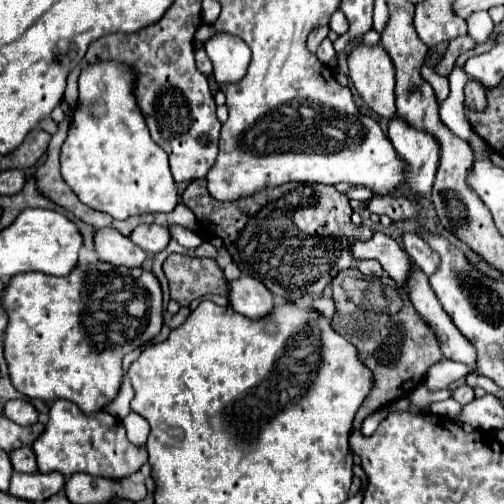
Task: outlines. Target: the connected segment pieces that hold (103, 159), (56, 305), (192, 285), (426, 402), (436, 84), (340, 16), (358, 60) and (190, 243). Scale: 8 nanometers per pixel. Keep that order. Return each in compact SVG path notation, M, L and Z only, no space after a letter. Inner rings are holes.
M103 61L101 65L87 65L79 75L79 101L75 109L73 129L69 131L61 149L61 175L75 195L97 211L105 211L115 219L127 219L143 213L165 213L177 205L177 189L169 171L165 151L151 139L145 117L133 101L131 73L117 63Z
M103 261L79 265L65 277L21 273L7 283L3 307L9 315L9 325L5 329L5 359L15 389L29 399L69 399L85 415L101 411L119 395L123 383L123 355L137 349L141 341L155 337L163 327L163 295L153 273L139 267L115 267Z
M169 255L163 263L163 271L169 281L171 299L175 299L183 307L189 307L193 299L203 297L207 293L229 293L223 269L215 263L215 259Z
M417 385L411 393L409 393L409 399L413 405L419 405L419 407L430 407L433 403L446 400L451 397L451 393L448 389L430 392L423 387L423 385Z
M423 65L421 68L421 75L425 77L425 81L433 87L433 91L435 91L435 95L437 95L437 101L439 101L439 103L441 103L443 99L447 99L447 97L449 97L449 81L447 81L447 77L437 75L435 71L428 68L426 65Z
M337 9L337 11L331 15L329 27L331 27L337 35L343 35L343 33L345 33L345 29L347 29L347 17L345 17L345 13L343 13L341 9Z
M359 43L353 53L349 55L349 77L357 89L357 93L361 95L361 99L369 105L371 111L375 111L379 117L391 117L395 113L395 69L393 63L389 59L389 55L385 53L385 49L381 45L369 47Z
M171 225L169 227L169 233L171 233L171 237L173 239L177 239L181 245L185 245L185 247L197 247L197 245L201 245L201 237L195 233L195 231L189 231L189 229L185 229L185 227L179 227L179 225Z

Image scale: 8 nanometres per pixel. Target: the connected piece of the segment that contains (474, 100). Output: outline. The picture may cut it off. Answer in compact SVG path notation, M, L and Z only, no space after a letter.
M469 79L467 85L465 85L465 103L471 107L471 109L485 109L487 101L485 101L485 89L479 85L479 81L475 79Z

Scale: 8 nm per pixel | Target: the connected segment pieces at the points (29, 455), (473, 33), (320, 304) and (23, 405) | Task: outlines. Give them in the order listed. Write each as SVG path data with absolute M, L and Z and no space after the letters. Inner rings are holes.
M31 447L15 449L9 455L11 455L11 463L13 463L15 471L21 471L21 473L39 473L37 459L35 459L35 453L33 453Z
M475 11L467 17L467 35L477 43L485 43L493 33L493 21L487 11Z
M317 297L311 305L313 305L313 309L317 309L327 319L331 319L335 315L335 301L331 297Z
M25 399L7 401L5 403L5 415L19 425L33 425L33 423L37 423L37 417L39 417L37 409Z

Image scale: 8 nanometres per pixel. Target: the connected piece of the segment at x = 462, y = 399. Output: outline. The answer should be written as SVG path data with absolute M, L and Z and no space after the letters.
M461 385L461 387L457 387L453 391L453 399L457 399L461 405L467 405L467 403L471 403L475 399L475 393L473 393L473 389L469 385Z

